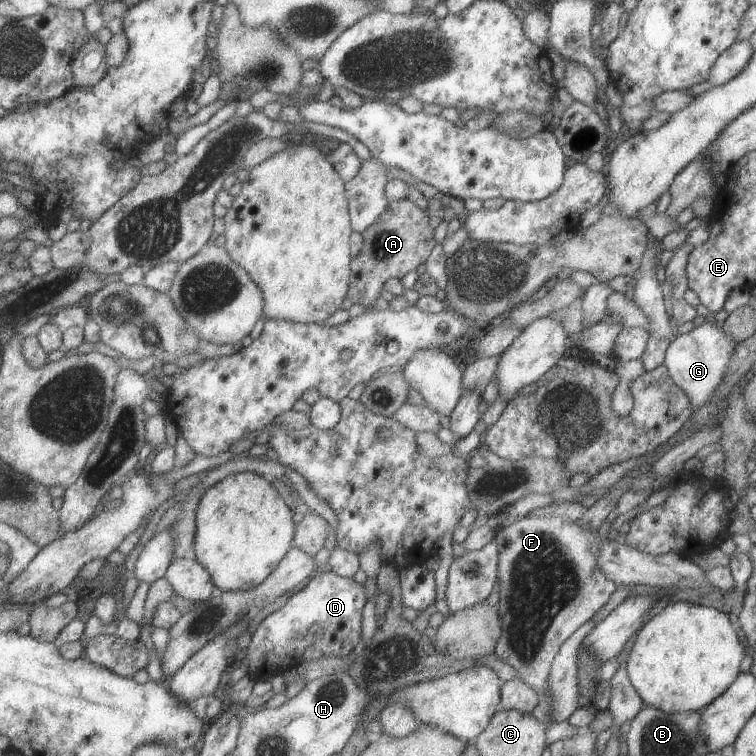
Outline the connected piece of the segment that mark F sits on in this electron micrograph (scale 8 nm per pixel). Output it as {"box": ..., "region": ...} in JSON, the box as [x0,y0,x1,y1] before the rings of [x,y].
{"box":[493,516,617,710],"region":[[[533,516],[524,517],[509,526],[505,526],[502,529],[496,531],[495,539],[493,542],[498,548],[498,563],[497,563],[497,578],[496,581],[499,583],[499,598],[497,602],[497,614],[498,614],[498,625],[501,627],[501,634],[495,643],[493,653],[505,664],[509,664],[512,668],[515,668],[517,675],[515,678],[525,681],[537,694],[538,698],[547,694],[550,697],[548,702],[548,710],[552,707],[552,697],[548,690],[548,674],[550,669],[551,661],[557,652],[557,649],[563,644],[563,641],[574,631],[579,628],[585,621],[591,619],[601,606],[606,602],[607,598],[611,596],[611,593],[617,588],[614,582],[605,578],[605,575],[597,566],[596,560],[600,549],[601,538],[596,530],[591,528],[583,528],[579,526],[577,521],[570,521],[569,519],[560,518],[559,516],[551,516],[551,518]]]}

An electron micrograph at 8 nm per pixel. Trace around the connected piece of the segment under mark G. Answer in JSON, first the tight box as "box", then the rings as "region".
{"box":[664,317,735,410],"region":[[[710,317],[699,326],[694,326],[691,332],[677,335],[668,344],[664,353],[664,366],[671,381],[687,398],[693,410],[705,406],[709,398],[713,398],[717,386],[725,378],[729,368],[729,356],[733,354],[735,340],[721,330],[721,322],[717,317]]]}

